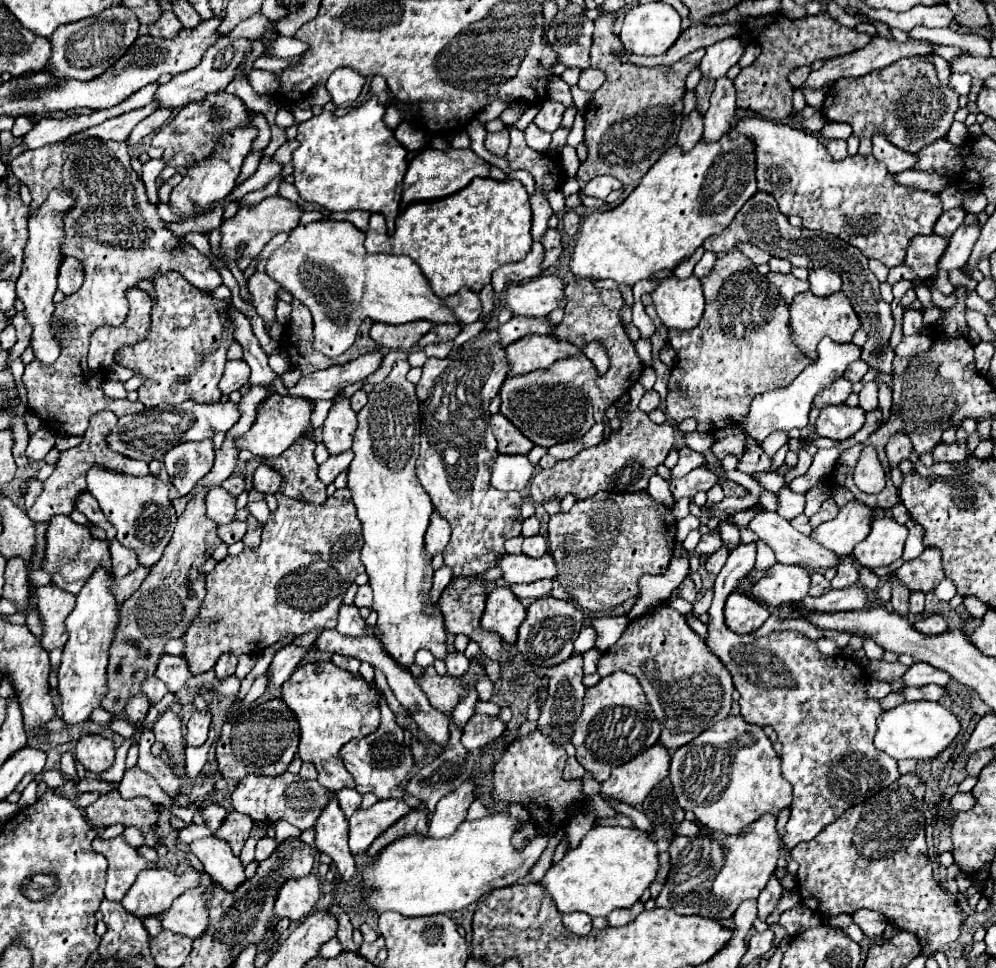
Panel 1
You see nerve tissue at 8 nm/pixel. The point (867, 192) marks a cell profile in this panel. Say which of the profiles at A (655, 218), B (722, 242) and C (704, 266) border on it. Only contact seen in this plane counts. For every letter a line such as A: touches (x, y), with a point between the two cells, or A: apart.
A: touches (753, 153)
B: touches (839, 237)
C: apart

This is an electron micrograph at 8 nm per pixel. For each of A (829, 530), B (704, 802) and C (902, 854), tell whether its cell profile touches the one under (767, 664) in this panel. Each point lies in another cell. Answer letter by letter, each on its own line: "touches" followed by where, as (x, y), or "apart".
A: apart
B: touches (787, 781)
C: touches (843, 813)

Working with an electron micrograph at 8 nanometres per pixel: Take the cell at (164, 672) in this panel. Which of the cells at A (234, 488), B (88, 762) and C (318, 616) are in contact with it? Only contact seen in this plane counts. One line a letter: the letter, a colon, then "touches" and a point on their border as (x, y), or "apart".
A: apart
B: apart
C: touches (188, 664)

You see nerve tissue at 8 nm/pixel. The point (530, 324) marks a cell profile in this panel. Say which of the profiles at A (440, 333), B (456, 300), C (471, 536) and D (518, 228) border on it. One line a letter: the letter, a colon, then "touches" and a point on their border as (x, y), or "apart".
A: apart
B: apart
C: touches (499, 339)
D: apart

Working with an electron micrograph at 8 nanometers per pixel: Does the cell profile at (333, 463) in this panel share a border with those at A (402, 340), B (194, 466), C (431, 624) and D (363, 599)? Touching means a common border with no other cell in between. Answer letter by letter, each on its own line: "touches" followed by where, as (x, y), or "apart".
A: apart
B: apart
C: touches (351, 460)
D: apart

